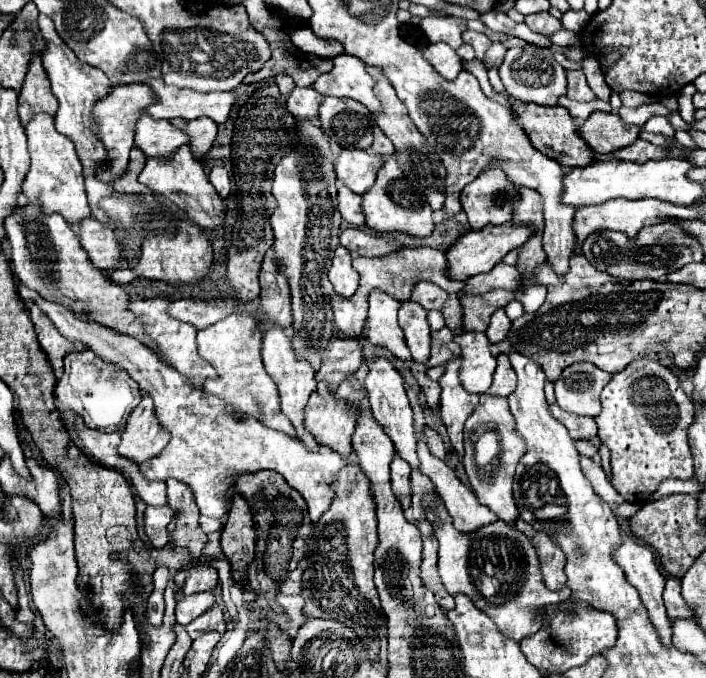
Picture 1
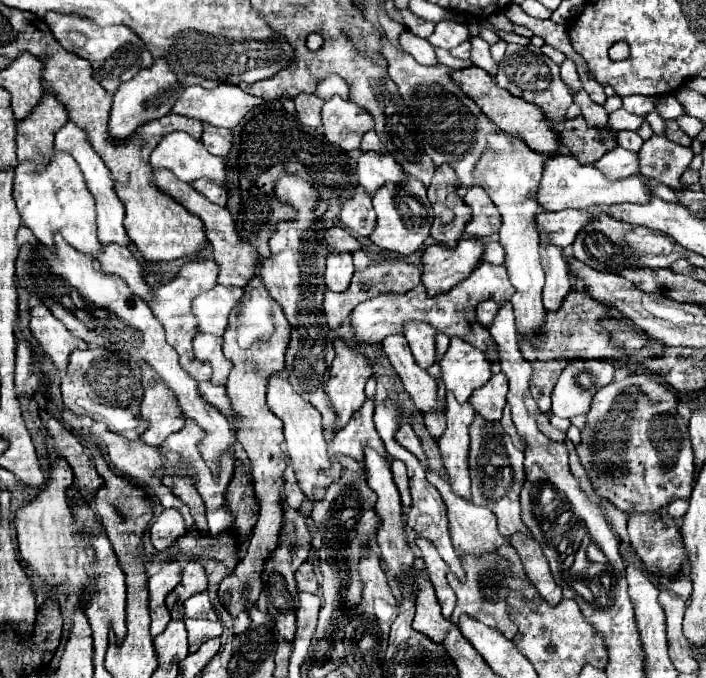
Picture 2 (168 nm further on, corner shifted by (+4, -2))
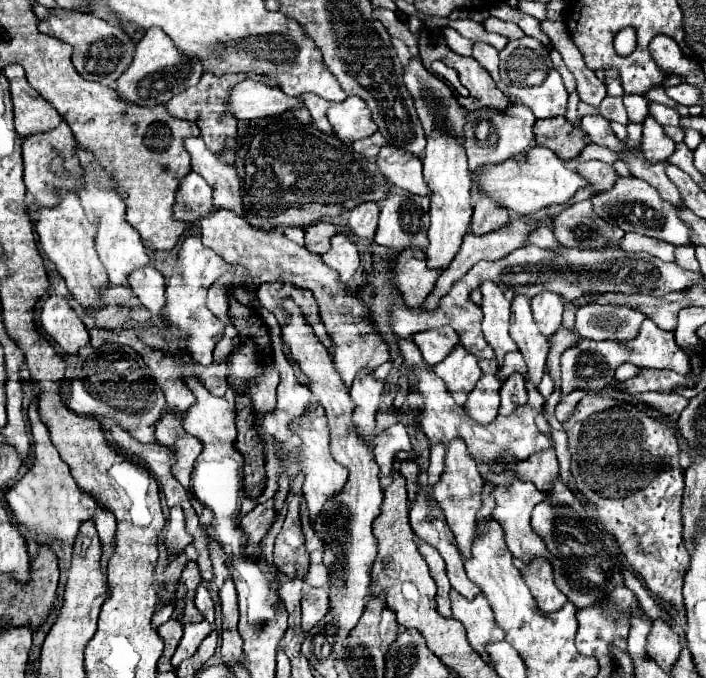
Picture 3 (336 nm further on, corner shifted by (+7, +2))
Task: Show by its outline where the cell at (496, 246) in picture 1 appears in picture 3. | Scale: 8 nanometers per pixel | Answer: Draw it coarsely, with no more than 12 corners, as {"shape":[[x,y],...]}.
{"shape":[[420,248],[402,250],[396,288],[410,308],[424,304],[442,270]]}

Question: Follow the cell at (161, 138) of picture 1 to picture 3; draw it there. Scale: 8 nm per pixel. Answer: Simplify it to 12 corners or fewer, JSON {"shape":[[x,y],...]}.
{"shape":[[186,138],[192,170],[214,188],[214,208],[242,214],[234,166]]}

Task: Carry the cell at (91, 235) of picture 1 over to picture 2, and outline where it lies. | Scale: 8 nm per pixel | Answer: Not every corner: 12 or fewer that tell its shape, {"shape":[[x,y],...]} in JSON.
{"shape":[[103,246],[103,272],[121,276],[137,296],[153,300],[143,268],[129,248]]}

